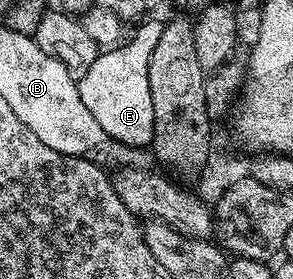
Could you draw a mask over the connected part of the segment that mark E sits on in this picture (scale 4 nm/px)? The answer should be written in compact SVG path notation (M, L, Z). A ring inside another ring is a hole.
M146 18L139 23L143 24L131 40L129 37L119 47L99 51L96 62L92 62L92 66L88 66L88 70L84 70L84 74L77 77L80 102L84 102L84 107L92 113L92 118L96 118L104 134L124 146L139 150L149 149L153 145L156 130L156 117L152 110L152 86L148 86L148 62L152 58L152 50L156 50L156 42L160 42L163 21L150 19L154 18Z

